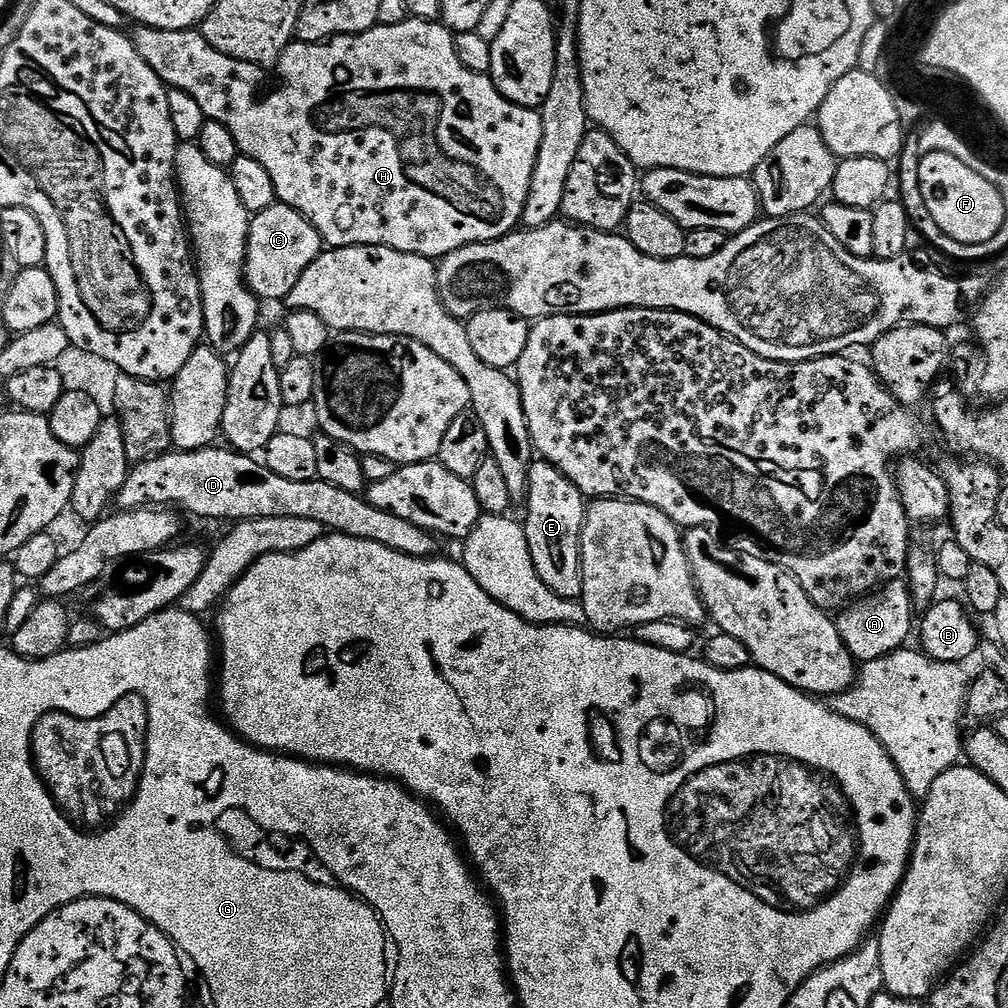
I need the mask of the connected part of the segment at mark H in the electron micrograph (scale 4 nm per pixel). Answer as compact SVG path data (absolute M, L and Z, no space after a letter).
M409 18L398 22L398 26L379 23L375 28L361 32L359 36L334 36L319 44L293 42L271 69L272 77L264 73L267 71L261 65L247 64L214 50L214 46L206 42L203 31L183 32L143 26L133 29L130 32L132 44L138 54L142 54L146 66L150 66L150 70L154 70L154 74L158 74L158 78L168 88L177 88L190 94L190 98L202 106L205 118L222 122L222 126L234 134L237 149L243 155L254 158L268 171L270 182L274 182L277 201L301 212L316 227L321 241L329 249L382 246L429 258L443 258L471 244L500 240L509 232L517 231L523 221L526 198L536 169L538 146L542 146L540 113L535 108L523 108L510 102L496 89L491 75L466 70L458 58L456 37L443 23Z

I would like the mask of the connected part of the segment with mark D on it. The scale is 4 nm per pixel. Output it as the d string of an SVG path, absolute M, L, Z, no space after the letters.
M209 446L196 452L169 450L163 456L155 456L153 460L139 461L128 473L118 504L124 510L175 506L177 509L185 508L204 520L230 520L229 522L308 518L320 522L329 533L378 542L407 556L431 557L438 543L433 533L406 518L398 518L386 510L378 510L363 495L338 490L338 486L330 486L319 478L306 482L290 482L290 478L281 478L279 474L274 474L274 470L270 470L259 459L224 446Z

